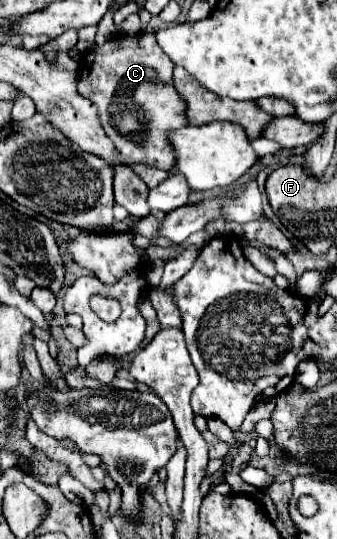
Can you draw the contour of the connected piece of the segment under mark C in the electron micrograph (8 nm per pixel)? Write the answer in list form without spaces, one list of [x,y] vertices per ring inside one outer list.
[[[143,32],[131,38],[115,36],[103,46],[95,46],[93,50],[89,50],[83,58],[83,68],[79,70],[79,90],[83,90],[81,94],[99,108],[99,120],[107,136],[115,142],[121,158],[131,162],[143,162],[165,172],[173,170],[173,146],[169,146],[169,130],[189,126],[189,122],[185,122],[185,100],[181,98],[181,94],[177,94],[173,86],[175,64],[159,48],[155,34]]]

